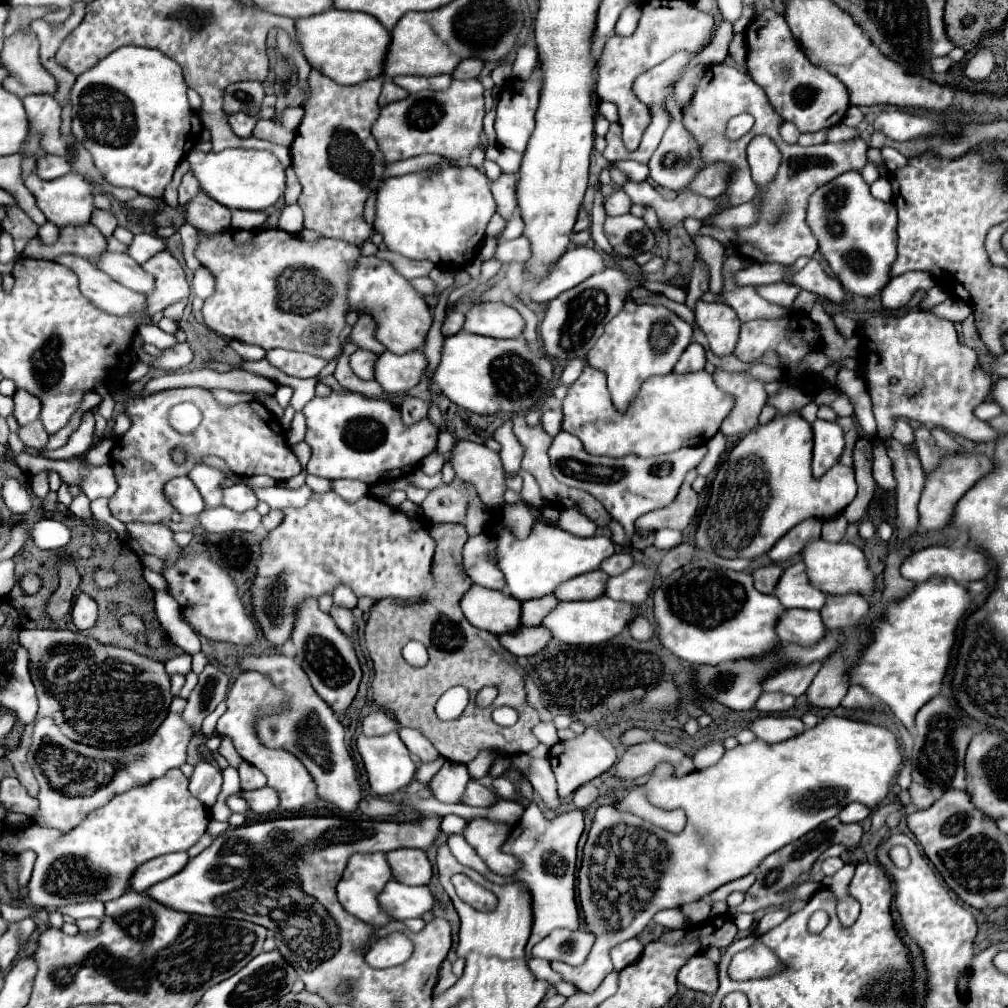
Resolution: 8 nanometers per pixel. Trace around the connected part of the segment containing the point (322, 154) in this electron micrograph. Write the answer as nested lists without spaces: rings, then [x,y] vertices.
[[[315,68],[309,74],[311,94],[303,104],[305,116],[297,128],[297,136],[289,152],[291,152],[291,168],[295,170],[297,180],[303,188],[297,204],[305,214],[305,228],[325,238],[337,238],[351,244],[363,244],[365,240],[371,238],[373,228],[363,218],[363,206],[369,194],[379,186],[383,174],[383,154],[379,152],[377,142],[371,136],[371,124],[379,116],[377,98],[381,94],[381,86],[383,86],[383,76],[365,80],[355,86],[341,86]]]

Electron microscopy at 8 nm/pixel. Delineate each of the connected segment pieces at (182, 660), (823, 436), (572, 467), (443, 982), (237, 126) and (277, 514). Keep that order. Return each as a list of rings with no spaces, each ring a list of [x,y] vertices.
[[[185,654],[185,656],[175,656],[175,658],[167,660],[167,662],[165,662],[165,670],[167,670],[169,676],[189,672],[189,670],[191,670],[191,656]]]
[[[815,420],[811,424],[813,428],[813,476],[821,478],[841,456],[845,440],[843,440],[843,430],[837,422],[827,422],[827,420]]]
[[[559,432],[553,438],[553,444],[549,448],[549,458],[551,458],[553,476],[559,482],[593,494],[607,508],[611,518],[623,524],[627,536],[631,536],[635,532],[635,520],[639,516],[651,510],[663,508],[675,500],[685,474],[703,460],[705,452],[707,452],[705,446],[693,446],[693,448],[681,448],[677,452],[663,454],[663,456],[651,456],[651,458],[593,456],[585,452],[579,438],[569,436],[567,432]]]
[[[443,962],[441,970],[439,970],[439,982],[437,982],[437,986],[435,986],[433,996],[443,994],[443,992],[445,992],[447,988],[451,988],[455,982],[457,982],[457,976],[451,974],[451,964],[449,964],[449,962]]]
[[[235,112],[235,114],[227,114],[227,122],[229,122],[231,130],[233,130],[237,136],[247,138],[247,136],[251,136],[251,132],[253,132],[253,128],[255,128],[257,118],[251,118],[251,116],[243,114],[243,112]]]
[[[273,510],[267,516],[263,516],[263,526],[265,526],[267,532],[273,530],[273,528],[277,528],[281,522],[283,522],[283,512],[281,510]]]

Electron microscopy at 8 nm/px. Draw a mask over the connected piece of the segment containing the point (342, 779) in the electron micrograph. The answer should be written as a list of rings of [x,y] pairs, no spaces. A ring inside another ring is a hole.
[[[245,656],[239,662],[241,670],[255,670],[267,674],[277,688],[291,696],[291,710],[277,716],[265,716],[259,720],[259,740],[271,748],[285,748],[301,758],[305,768],[311,772],[317,794],[321,800],[335,804],[343,812],[355,812],[361,800],[361,784],[357,780],[355,764],[345,746],[345,728],[337,720],[335,712],[319,698],[319,694],[309,684],[303,668],[289,656]]]

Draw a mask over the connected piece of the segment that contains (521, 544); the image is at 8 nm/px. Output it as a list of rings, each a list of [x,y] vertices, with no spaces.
[[[497,516],[493,518],[493,526],[495,526],[493,528],[495,538],[497,538],[499,568],[505,574],[509,594],[521,602],[553,594],[555,588],[563,584],[565,580],[599,570],[599,564],[615,554],[613,540],[603,534],[581,538],[561,528],[549,528],[545,524],[535,524],[529,538],[517,540],[509,530],[501,528],[501,524],[497,522]]]

